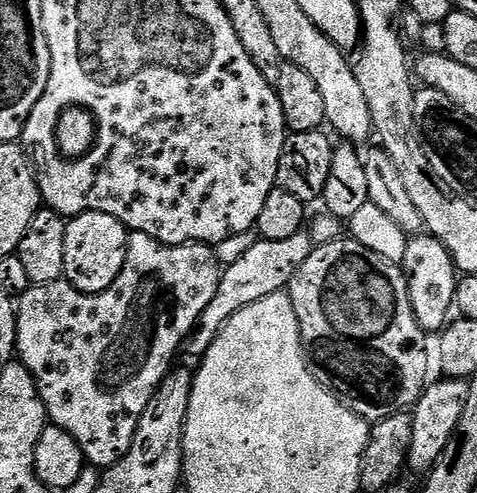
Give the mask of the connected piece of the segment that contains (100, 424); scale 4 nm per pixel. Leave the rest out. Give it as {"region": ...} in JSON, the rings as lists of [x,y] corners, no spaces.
{"region":[[[142,232],[132,233],[127,246],[127,258],[123,262],[123,270],[115,282],[107,290],[99,294],[83,294],[75,290],[64,278],[50,284],[35,284],[23,293],[20,293],[16,301],[17,309],[17,346],[16,355],[20,363],[27,366],[27,370],[35,378],[39,394],[43,398],[45,415],[51,421],[52,427],[67,430],[75,442],[79,442],[79,450],[83,450],[86,461],[98,470],[110,468],[115,462],[119,462],[131,450],[131,442],[135,438],[135,430],[139,426],[139,418],[143,410],[151,402],[151,398],[157,392],[157,387],[165,381],[169,369],[173,367],[179,353],[182,351],[185,340],[197,320],[207,310],[211,298],[215,298],[215,290],[219,290],[219,282],[223,271],[222,261],[217,261],[217,256],[212,247],[207,244],[160,244],[158,240],[152,240]]]}

